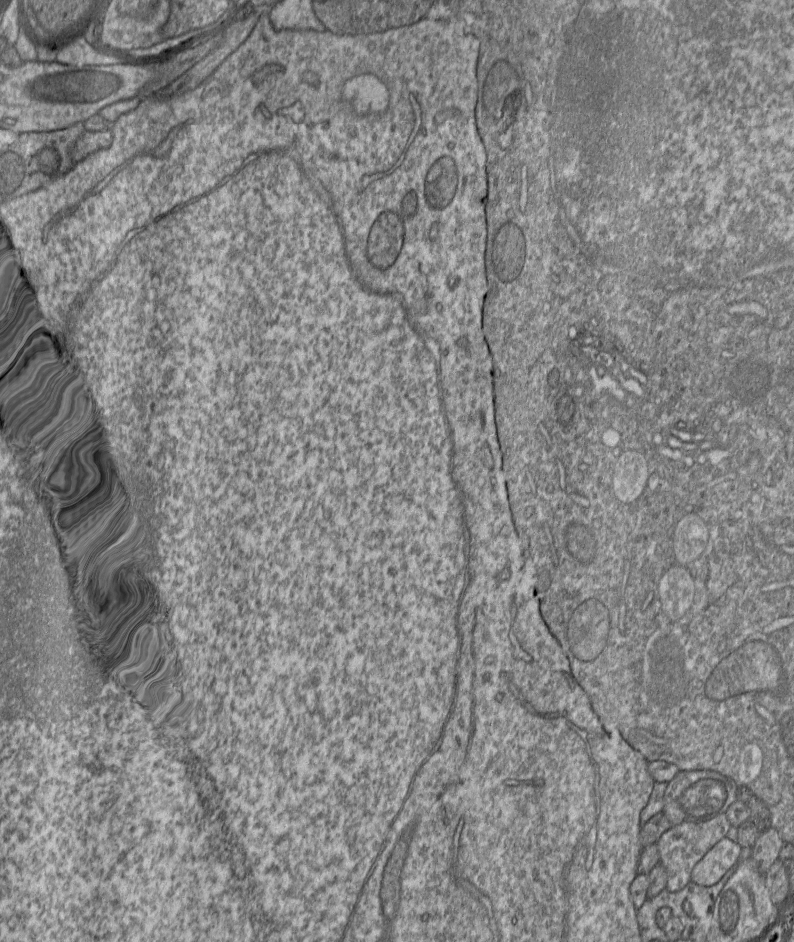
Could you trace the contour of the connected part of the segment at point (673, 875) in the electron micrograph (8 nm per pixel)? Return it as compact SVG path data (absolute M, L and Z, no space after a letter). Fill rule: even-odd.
M725 813L703 822L685 821L671 826L657 842L660 863L668 875L666 889L670 892L682 890L690 881L692 870L704 855L721 839L726 837L731 823Z

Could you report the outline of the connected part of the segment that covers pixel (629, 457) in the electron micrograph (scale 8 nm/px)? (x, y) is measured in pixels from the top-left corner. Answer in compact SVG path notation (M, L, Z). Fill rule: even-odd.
M622 453L617 459L612 477L615 499L621 504L637 501L644 494L647 478L647 466L641 455Z

